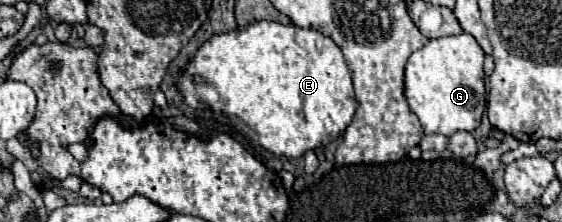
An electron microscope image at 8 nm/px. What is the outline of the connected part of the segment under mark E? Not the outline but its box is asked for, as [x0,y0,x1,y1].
[174,20,356,158]

